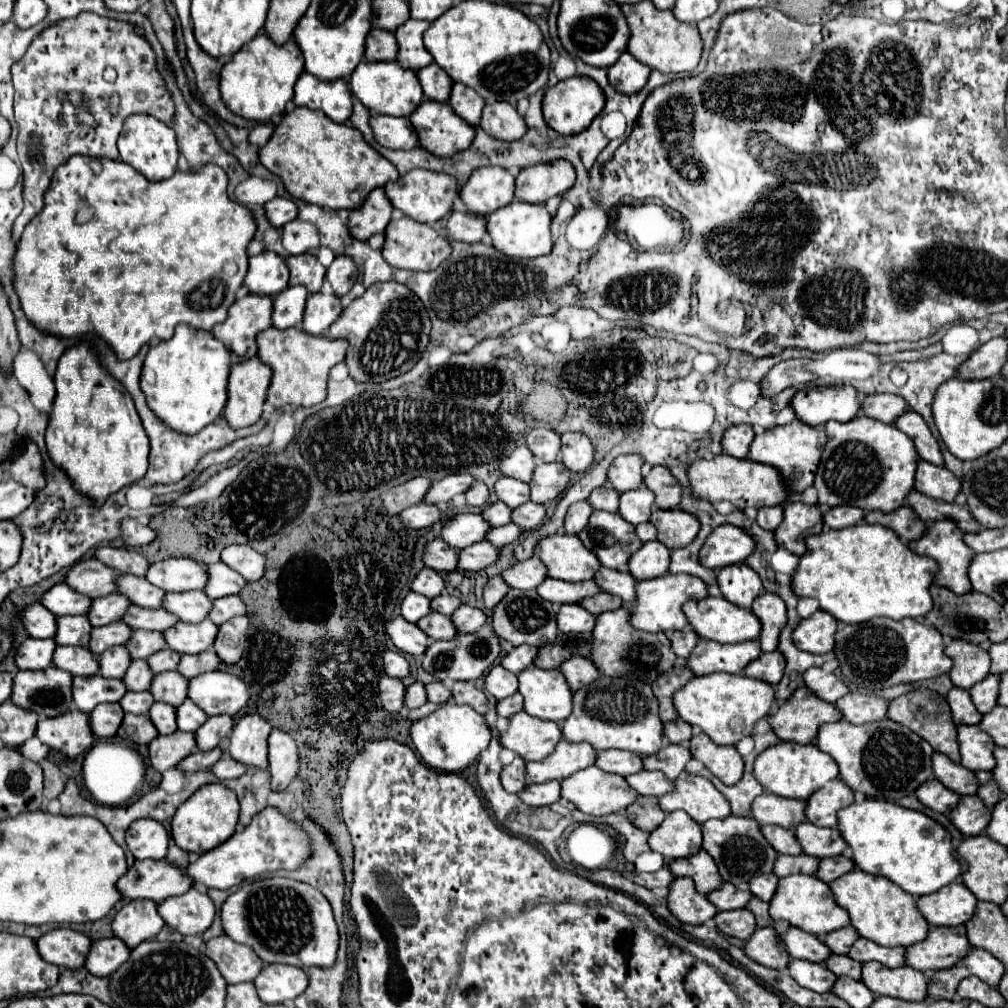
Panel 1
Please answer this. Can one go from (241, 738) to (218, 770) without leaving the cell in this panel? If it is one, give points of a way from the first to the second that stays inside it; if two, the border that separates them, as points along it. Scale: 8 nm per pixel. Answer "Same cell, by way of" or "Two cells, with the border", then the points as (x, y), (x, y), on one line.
Two cells, with the border (225, 752), (227, 754), (230, 754), (230, 757), (232, 757), (232, 759), (235, 759), (236, 761), (243, 763), (245, 766), (247, 766), (247, 768)

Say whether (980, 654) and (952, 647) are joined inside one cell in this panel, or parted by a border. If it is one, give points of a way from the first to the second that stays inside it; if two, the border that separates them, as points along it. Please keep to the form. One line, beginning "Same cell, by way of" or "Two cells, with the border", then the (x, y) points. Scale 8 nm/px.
Same cell, by way of (956, 650)

